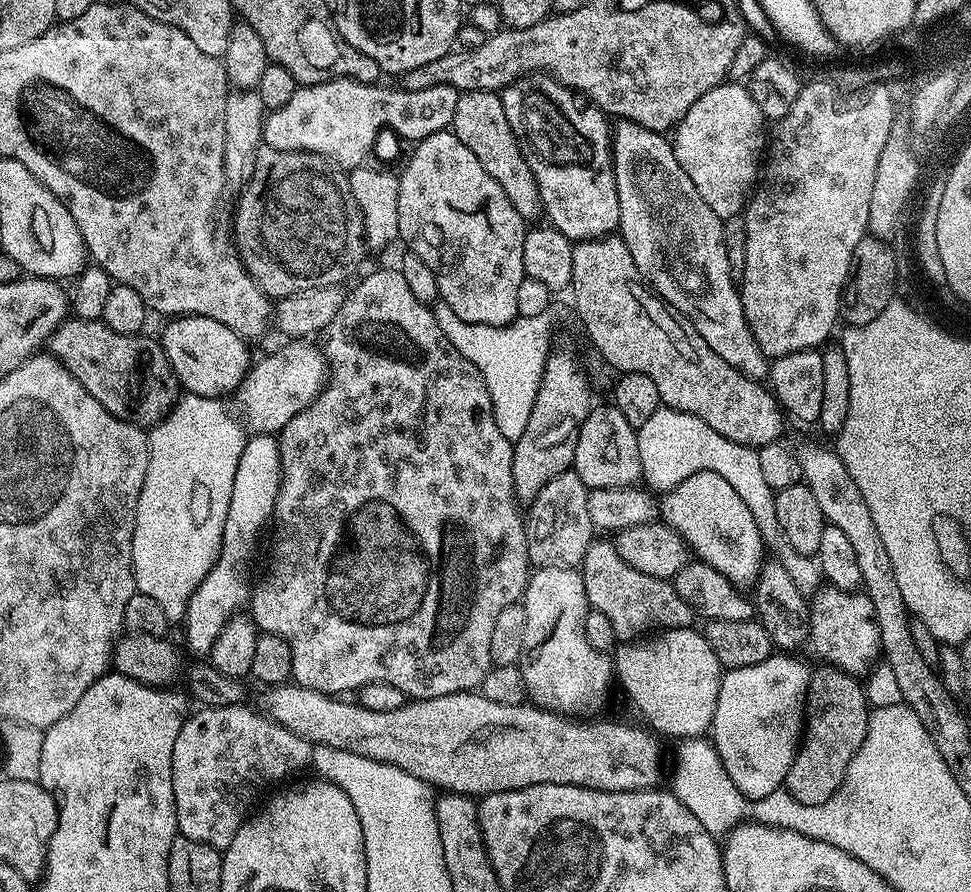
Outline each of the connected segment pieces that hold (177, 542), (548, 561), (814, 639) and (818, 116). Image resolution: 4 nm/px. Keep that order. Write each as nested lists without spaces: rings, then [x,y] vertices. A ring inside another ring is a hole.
[[[181,395],[167,418],[152,425],[148,432],[148,465],[134,522],[132,569],[136,591],[154,598],[170,622],[183,621],[194,590],[218,558],[226,510],[230,510],[230,490],[234,490],[234,474],[238,458],[242,458],[245,429],[220,404],[219,399],[210,396]]]
[[[574,470],[550,478],[546,486],[527,505],[528,562],[537,568],[579,569],[586,558],[586,550],[594,539],[594,527],[586,510],[589,488]]]
[[[821,586],[811,597],[808,609],[808,644],[821,656],[819,659],[851,676],[867,677],[882,656],[878,622],[868,595],[863,590]]]
[[[812,80],[805,88],[802,88],[797,100],[791,115],[783,123],[779,123],[771,129],[770,139],[766,144],[766,159],[763,161],[758,183],[755,185],[742,213],[746,226],[746,262],[744,263],[744,277],[738,281],[740,301],[744,307],[750,334],[754,336],[754,342],[769,358],[785,356],[791,352],[801,352],[807,348],[819,349],[829,339],[827,336],[831,334],[836,320],[838,324],[841,319],[840,302],[844,295],[844,285],[848,283],[848,273],[852,270],[854,246],[858,246],[858,242],[862,242],[862,238],[868,232],[867,218],[869,217],[870,192],[873,189],[875,172],[878,170],[878,158],[882,158],[881,144],[884,136],[887,135],[888,103],[891,102],[888,96],[885,96],[884,92],[875,86],[872,87],[869,95],[840,102],[839,109],[836,109],[833,92],[829,91],[824,83],[817,80]]]

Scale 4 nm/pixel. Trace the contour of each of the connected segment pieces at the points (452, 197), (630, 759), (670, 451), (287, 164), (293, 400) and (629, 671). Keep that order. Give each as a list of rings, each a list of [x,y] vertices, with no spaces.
[[[451,130],[430,134],[413,148],[416,149],[413,150],[412,157],[409,158],[408,165],[404,168],[404,173],[401,171],[398,176],[400,181],[398,186],[398,230],[402,244],[404,240],[403,247],[418,258],[422,258],[422,262],[426,262],[426,266],[430,266],[430,270],[434,270],[434,278],[438,281],[440,300],[446,306],[450,306],[450,310],[454,310],[454,314],[458,314],[458,318],[462,318],[462,322],[494,326],[495,328],[511,324],[518,317],[518,286],[522,286],[525,277],[522,266],[522,242],[526,231],[526,221],[520,217],[518,210],[514,210],[514,202],[510,202],[510,198],[506,198],[502,186],[498,186],[498,182],[494,182],[494,178],[490,178],[490,174],[486,174],[486,170],[482,170],[482,162],[478,162],[478,158],[474,158],[473,152],[467,146],[462,146],[460,139]]]
[[[295,682],[271,689],[267,715],[303,740],[313,745],[330,744],[338,750],[362,754],[379,764],[398,766],[414,778],[431,784],[433,789],[448,794],[483,798],[495,792],[518,790],[526,786],[582,786],[603,792],[646,792],[657,787],[664,764],[660,761],[660,744],[647,727],[615,724],[604,718],[569,718],[559,712],[549,712],[531,702],[505,706],[490,702],[479,691],[442,694],[425,700],[409,699],[398,710],[366,710],[359,702],[347,704],[347,699],[333,698],[327,692],[301,688]]]
[[[663,406],[654,410],[653,416],[641,428],[636,429],[636,437],[640,471],[645,485],[676,490],[682,481],[699,472],[718,474],[721,478],[726,478],[726,482],[734,486],[738,498],[742,498],[742,502],[750,506],[750,514],[754,514],[754,522],[764,536],[765,549],[790,549],[786,533],[778,523],[778,514],[774,514],[776,492],[762,475],[762,465],[758,463],[756,449],[747,448],[738,442],[730,442],[730,438],[722,438],[718,430],[706,426],[702,418],[694,418],[694,414],[686,414]]]
[[[261,146],[254,158],[254,174],[250,174],[239,196],[234,251],[241,263],[250,265],[248,277],[269,298],[298,294],[298,290],[310,290],[314,286],[343,285],[343,280],[359,266],[366,253],[362,214],[358,202],[354,202],[348,172],[324,156]]]
[[[296,338],[291,342],[284,342],[277,352],[264,356],[260,361],[249,367],[247,376],[240,383],[240,412],[244,415],[242,424],[252,434],[279,434],[298,414],[316,399],[325,379],[325,363],[321,353],[305,342]]]
[[[693,627],[669,628],[623,641],[614,650],[613,669],[617,683],[622,684],[627,696],[648,720],[647,725],[655,733],[685,740],[703,737],[711,729],[724,669],[701,631]]]

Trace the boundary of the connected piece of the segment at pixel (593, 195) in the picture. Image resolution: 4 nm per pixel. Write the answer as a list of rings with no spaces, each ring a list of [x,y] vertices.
[[[543,74],[515,80],[510,87],[503,89],[502,99],[506,122],[510,122],[510,130],[514,130],[516,141],[538,182],[547,223],[573,242],[613,235],[620,227],[620,207],[612,173],[609,117],[591,103],[582,103],[581,97],[572,89]]]

